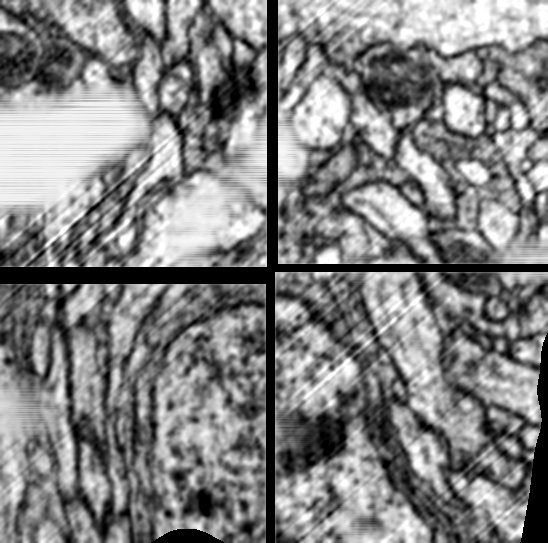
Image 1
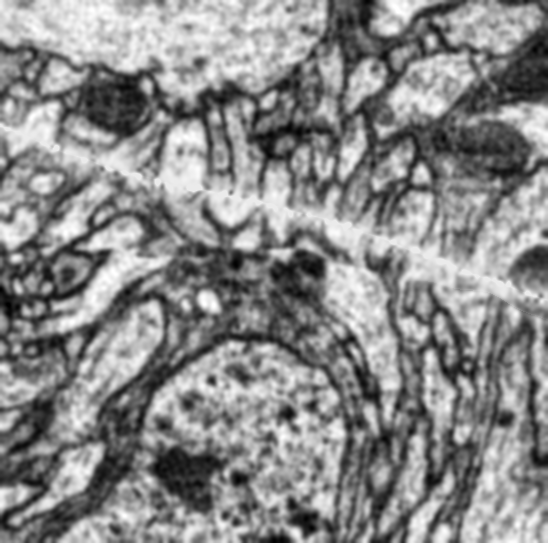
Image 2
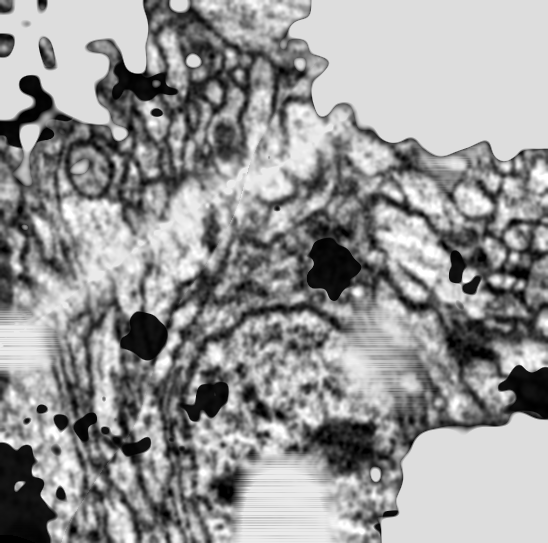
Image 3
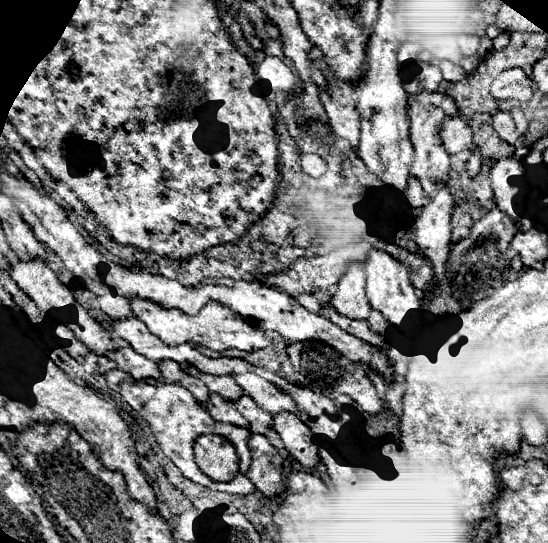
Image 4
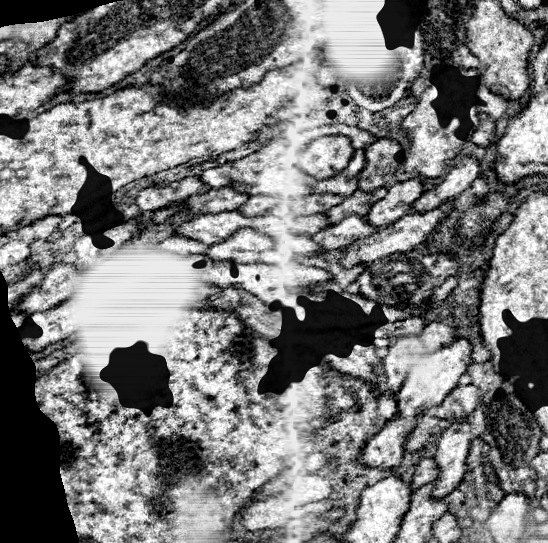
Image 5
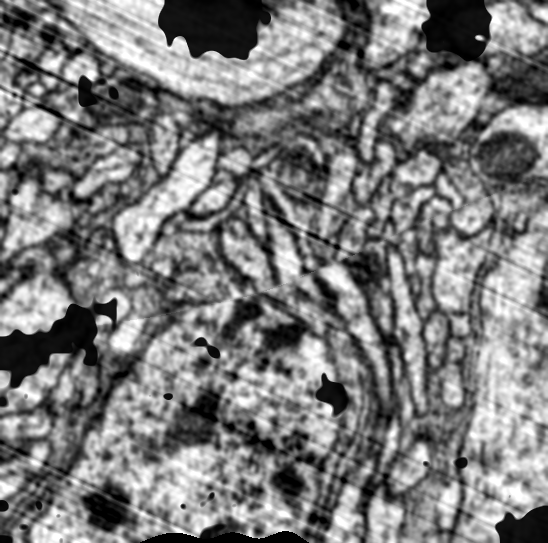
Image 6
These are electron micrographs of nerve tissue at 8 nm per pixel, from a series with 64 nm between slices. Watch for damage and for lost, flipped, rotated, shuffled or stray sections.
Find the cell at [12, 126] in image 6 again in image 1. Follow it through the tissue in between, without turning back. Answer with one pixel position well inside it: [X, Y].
[464, 111]

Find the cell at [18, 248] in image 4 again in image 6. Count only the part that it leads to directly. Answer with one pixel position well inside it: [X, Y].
[385, 516]

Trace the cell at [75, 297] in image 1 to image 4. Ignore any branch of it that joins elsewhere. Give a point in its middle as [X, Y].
[39, 283]

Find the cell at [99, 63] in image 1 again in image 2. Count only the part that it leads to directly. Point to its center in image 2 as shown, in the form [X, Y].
[395, 165]

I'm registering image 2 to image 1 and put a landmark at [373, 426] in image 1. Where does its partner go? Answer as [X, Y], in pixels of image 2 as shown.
[131, 449]

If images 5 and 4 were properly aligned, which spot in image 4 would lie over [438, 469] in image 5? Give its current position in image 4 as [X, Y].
[424, 199]

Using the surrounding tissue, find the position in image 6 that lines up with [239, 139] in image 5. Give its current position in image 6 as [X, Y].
[492, 296]

